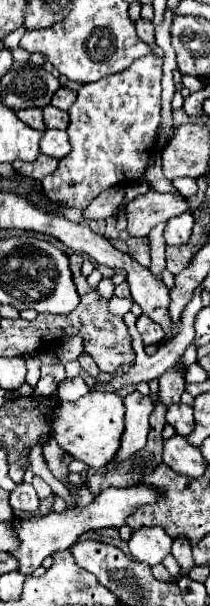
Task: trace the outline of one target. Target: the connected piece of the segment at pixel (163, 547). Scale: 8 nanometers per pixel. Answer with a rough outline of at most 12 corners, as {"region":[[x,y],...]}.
{"region":[[158,526],[130,538],[130,554],[150,566],[172,550],[172,538]]}

